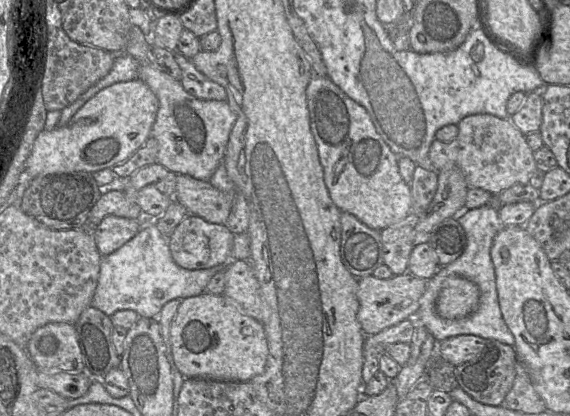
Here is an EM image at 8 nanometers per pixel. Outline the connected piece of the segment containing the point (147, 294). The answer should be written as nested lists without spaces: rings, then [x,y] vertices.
[[[152,219],[123,246],[102,258],[90,306],[108,317],[120,310],[133,310],[140,317],[158,318],[162,308],[169,301],[186,299],[206,292],[211,278],[227,266],[228,262],[198,270],[180,267],[172,258],[167,237],[156,226],[155,219]]]

